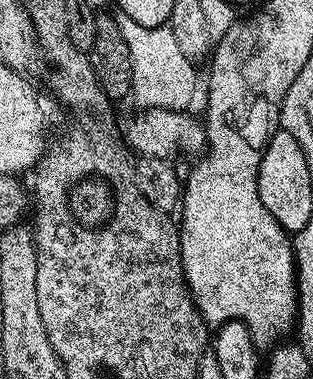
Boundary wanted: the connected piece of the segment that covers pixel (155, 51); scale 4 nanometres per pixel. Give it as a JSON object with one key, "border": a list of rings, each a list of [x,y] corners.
{"border":[[[120,16],[118,18],[118,24],[119,28],[121,29],[121,33],[123,38],[125,39],[125,43],[129,47],[129,53],[130,53],[130,60],[133,61],[133,77],[131,78],[131,99],[134,100],[138,105],[138,108],[147,110],[149,108],[167,108],[170,111],[184,111],[188,110],[190,108],[190,103],[195,95],[195,87],[197,85],[197,75],[195,73],[194,62],[185,57],[185,53],[181,52],[181,49],[178,48],[177,39],[173,36],[173,33],[171,31],[170,26],[164,25],[161,27],[147,27],[143,25],[137,24],[135,21],[133,21],[132,18],[129,18],[127,16]]]}

